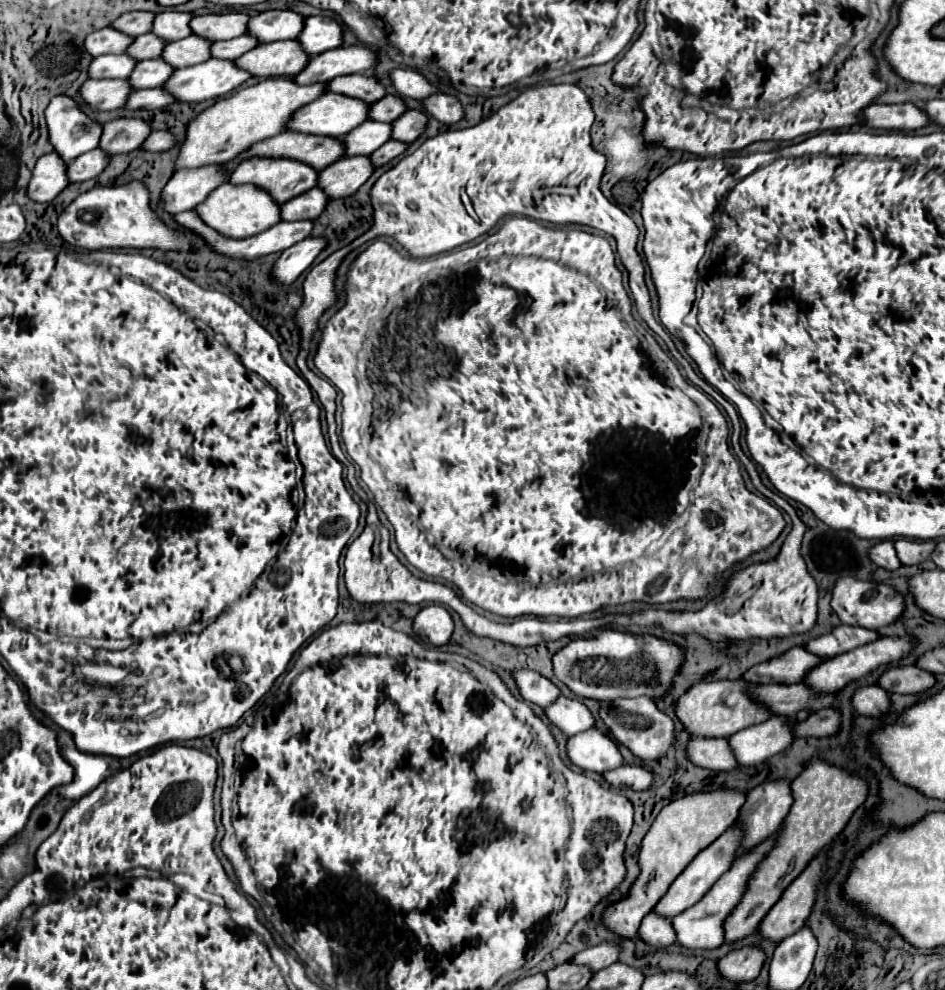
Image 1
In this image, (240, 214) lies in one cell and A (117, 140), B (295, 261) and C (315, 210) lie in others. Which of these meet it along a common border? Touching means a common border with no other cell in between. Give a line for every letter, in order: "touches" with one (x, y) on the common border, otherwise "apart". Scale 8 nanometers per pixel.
A: apart
B: apart
C: touches (280, 212)

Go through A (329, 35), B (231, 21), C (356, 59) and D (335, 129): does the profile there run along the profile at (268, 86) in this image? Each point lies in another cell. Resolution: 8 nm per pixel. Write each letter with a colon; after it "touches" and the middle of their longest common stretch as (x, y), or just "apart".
A: apart
B: apart
C: touches (309, 84)
D: touches (304, 106)

